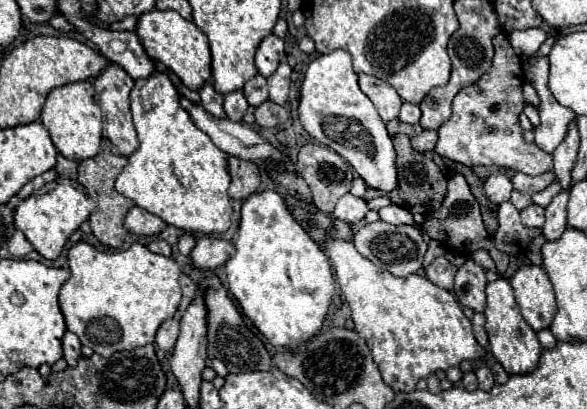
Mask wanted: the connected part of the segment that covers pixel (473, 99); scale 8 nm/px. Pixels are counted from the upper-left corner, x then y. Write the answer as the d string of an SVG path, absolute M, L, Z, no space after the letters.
M498 33L494 39L494 59L492 67L478 83L464 87L452 103L452 117L442 123L438 129L438 143L434 151L440 157L448 157L466 167L474 165L496 165L514 171L522 171L526 175L540 175L552 171L552 155L542 151L536 143L528 143L524 139L524 129L518 123L518 117L524 109L522 97L522 61L514 53L508 37Z

